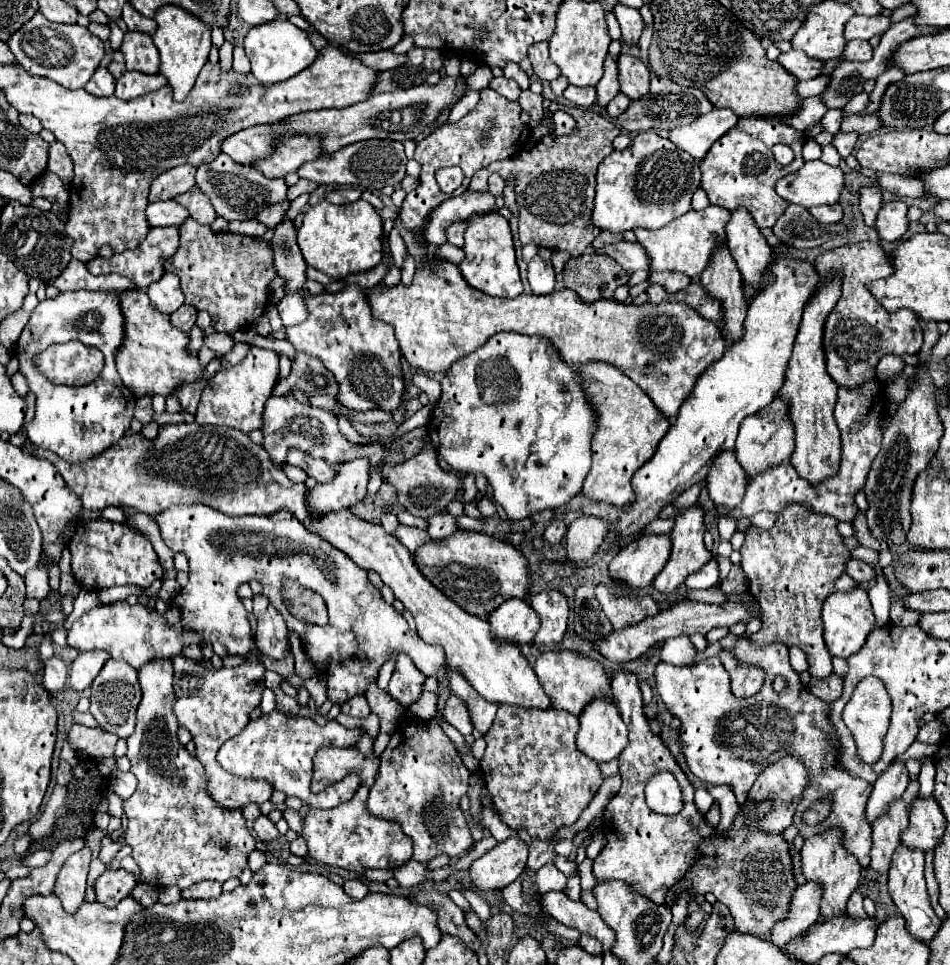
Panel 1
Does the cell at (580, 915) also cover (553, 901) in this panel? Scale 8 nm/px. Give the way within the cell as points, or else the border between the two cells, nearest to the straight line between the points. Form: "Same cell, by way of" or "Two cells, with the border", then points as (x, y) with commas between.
Same cell, by way of (560, 909)

